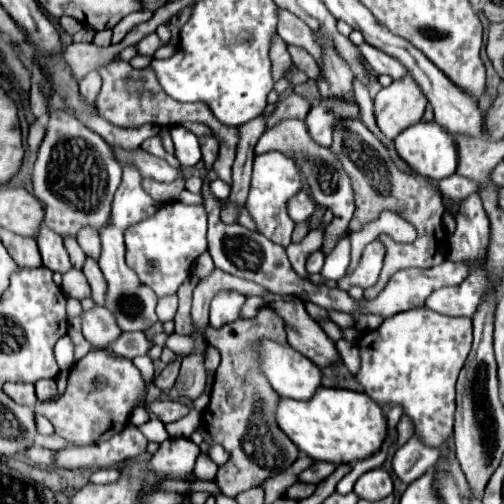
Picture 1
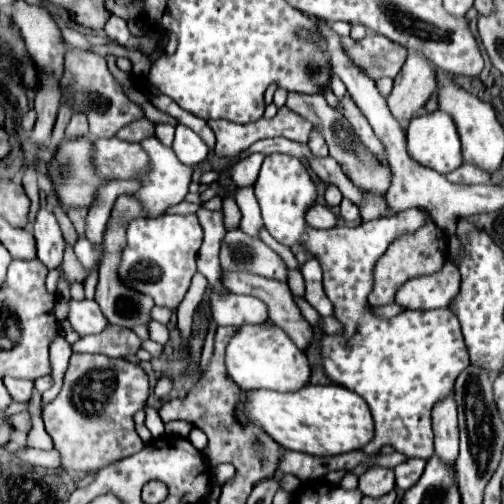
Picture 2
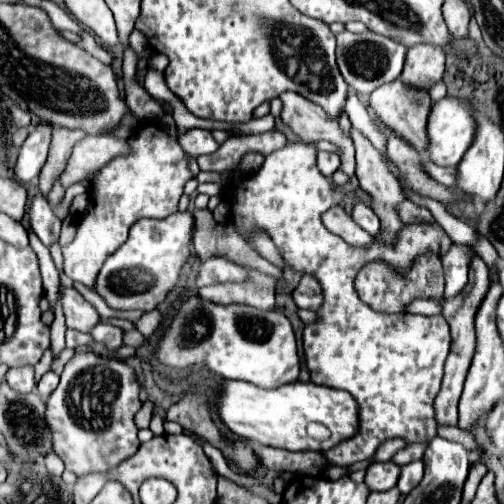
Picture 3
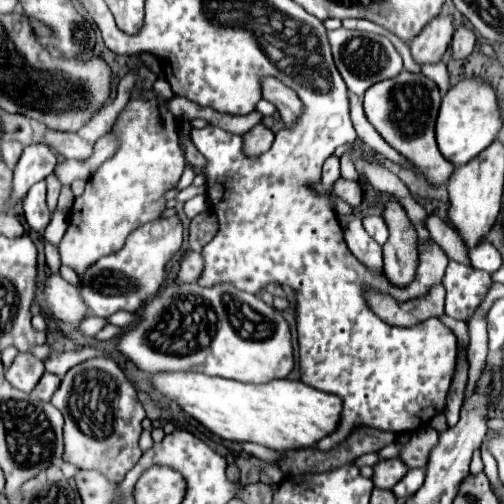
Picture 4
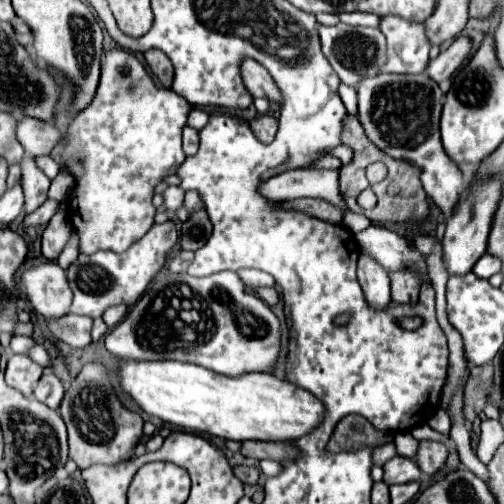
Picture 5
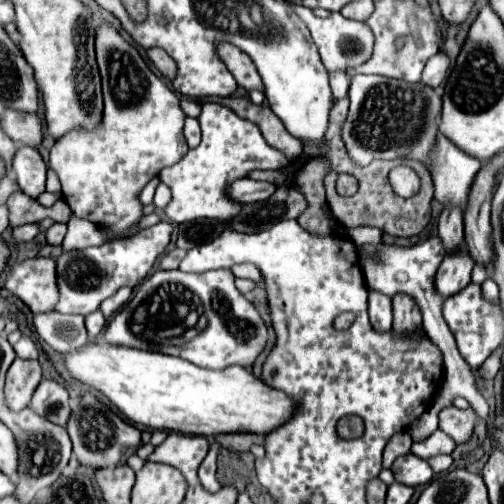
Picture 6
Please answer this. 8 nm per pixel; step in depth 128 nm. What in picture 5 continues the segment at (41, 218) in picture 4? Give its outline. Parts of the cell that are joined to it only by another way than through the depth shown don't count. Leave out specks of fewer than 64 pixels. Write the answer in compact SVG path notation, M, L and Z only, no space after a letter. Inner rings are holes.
M24 158L20 162L22 168L22 186L24 186L24 210L26 214L32 214L36 208L40 208L46 200L48 188L50 188L50 180L48 176L36 168L34 158Z

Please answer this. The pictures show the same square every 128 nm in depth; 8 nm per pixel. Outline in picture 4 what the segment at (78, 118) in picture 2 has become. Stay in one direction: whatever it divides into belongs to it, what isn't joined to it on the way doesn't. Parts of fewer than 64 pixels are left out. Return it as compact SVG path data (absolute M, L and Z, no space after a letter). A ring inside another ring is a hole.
M54 172L46 178L46 188L48 188L48 208L54 212L54 208L56 208L56 200L58 200L60 188L62 188L62 184L60 184L60 180L56 178Z

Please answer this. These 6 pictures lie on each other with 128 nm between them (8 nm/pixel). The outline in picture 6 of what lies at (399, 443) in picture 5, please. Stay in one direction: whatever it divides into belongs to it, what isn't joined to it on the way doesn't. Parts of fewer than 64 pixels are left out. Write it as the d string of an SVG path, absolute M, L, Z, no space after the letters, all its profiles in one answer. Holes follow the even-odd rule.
M440 428L432 434L432 436L428 436L426 440L422 440L422 442L414 442L412 444L412 448L410 448L410 452L414 454L414 456L420 456L420 458L428 458L428 456L436 456L436 454L452 454L452 450L454 450L454 440L446 434L446 432L442 432Z

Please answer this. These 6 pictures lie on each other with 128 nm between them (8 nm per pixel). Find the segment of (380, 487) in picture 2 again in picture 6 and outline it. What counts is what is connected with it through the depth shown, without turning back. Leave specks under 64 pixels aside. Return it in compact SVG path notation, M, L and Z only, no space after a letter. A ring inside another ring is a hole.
M406 454L406 456L396 458L390 470L394 474L394 480L400 482L400 484L406 484L406 486L428 484L432 480L432 476L434 476L428 462L414 456L414 454Z

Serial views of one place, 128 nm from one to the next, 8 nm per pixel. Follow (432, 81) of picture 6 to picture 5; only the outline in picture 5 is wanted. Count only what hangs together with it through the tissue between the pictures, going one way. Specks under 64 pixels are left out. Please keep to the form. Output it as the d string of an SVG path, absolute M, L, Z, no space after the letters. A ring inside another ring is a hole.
M458 36L450 44L450 48L440 52L440 56L430 62L430 66L426 70L428 76L436 82L442 82L442 80L450 78L468 58L470 50L472 50L472 40L466 38L466 36Z

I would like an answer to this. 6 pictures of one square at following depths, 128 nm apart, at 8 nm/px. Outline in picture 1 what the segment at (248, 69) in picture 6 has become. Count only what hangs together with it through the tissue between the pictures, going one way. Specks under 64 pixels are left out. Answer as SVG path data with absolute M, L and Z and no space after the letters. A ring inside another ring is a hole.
M340 120L336 124L336 144L332 144L332 150L340 156L340 162L344 164L344 170L352 178L352 186L354 186L356 212L350 222L352 232L356 232L358 228L364 228L364 224L376 220L376 216L380 216L380 212L384 212L384 210L396 212L398 216L408 220L418 230L418 238L412 244L398 244L392 238L388 238L387 234L378 236L378 240L386 248L384 266L382 266L378 282L372 288L364 290L364 298L378 296L378 292L386 286L390 276L402 268L432 268L432 266L442 264L448 256L448 238L442 228L444 206L442 206L442 198L440 198L440 192L436 190L436 186L426 182L420 176L402 172L396 166L386 144L382 140L378 140L362 124L362 120Z

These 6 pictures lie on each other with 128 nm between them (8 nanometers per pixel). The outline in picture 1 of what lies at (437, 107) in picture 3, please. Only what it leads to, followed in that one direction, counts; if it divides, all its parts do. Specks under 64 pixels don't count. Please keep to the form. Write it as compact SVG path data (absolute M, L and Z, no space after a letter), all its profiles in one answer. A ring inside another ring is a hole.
M418 122L410 128L406 128L396 140L394 140L394 148L398 152L398 156L410 166L410 170L418 176L430 178L430 180L442 180L448 178L456 172L458 166L458 154L456 154L456 144L452 140L452 136L438 126L436 122Z

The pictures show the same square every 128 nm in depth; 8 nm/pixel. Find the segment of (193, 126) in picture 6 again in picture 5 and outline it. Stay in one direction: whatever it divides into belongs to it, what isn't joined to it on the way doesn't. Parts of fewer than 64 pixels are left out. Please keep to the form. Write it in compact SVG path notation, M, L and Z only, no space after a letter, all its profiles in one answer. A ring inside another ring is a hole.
M190 126L184 128L184 136L182 136L182 148L186 156L194 156L198 152L198 132Z

